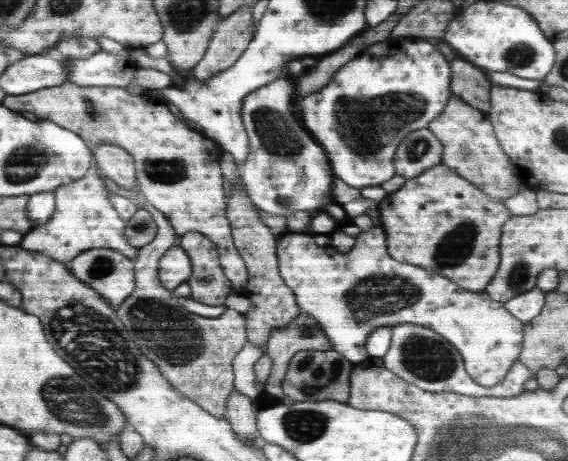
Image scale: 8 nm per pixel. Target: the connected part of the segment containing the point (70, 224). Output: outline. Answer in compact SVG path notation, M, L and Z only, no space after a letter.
M95 163L83 178L58 188L52 217L46 223L36 224L30 229L18 244L21 248L47 255L63 264L71 262L83 251L98 248L116 250L133 261L136 259L139 249L128 243L124 232L127 222L112 207L111 192L106 190Z

